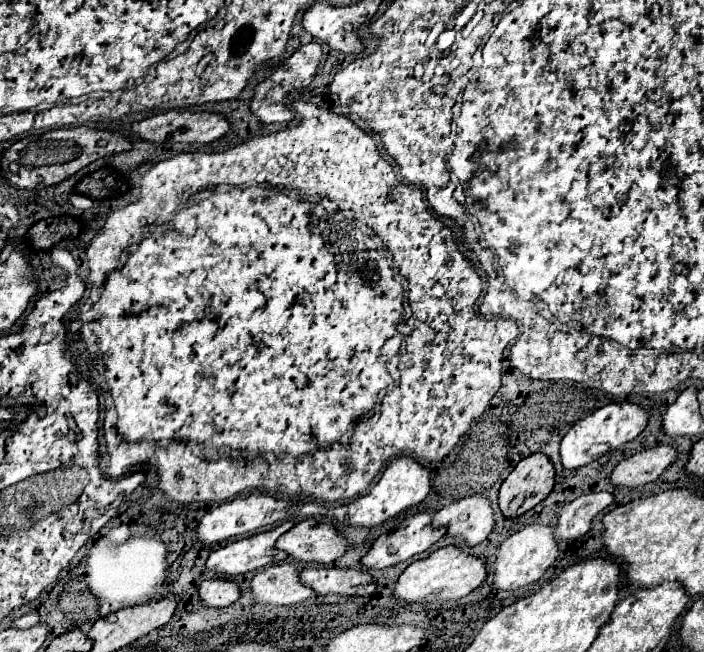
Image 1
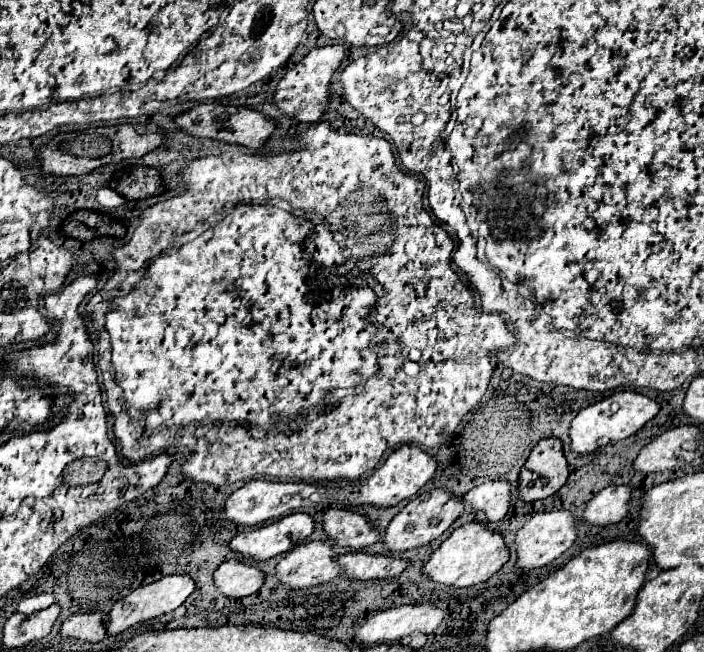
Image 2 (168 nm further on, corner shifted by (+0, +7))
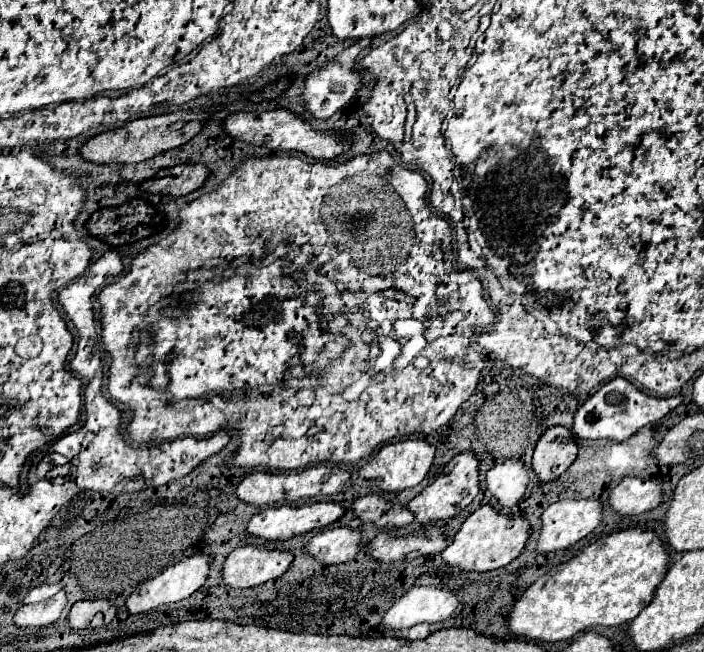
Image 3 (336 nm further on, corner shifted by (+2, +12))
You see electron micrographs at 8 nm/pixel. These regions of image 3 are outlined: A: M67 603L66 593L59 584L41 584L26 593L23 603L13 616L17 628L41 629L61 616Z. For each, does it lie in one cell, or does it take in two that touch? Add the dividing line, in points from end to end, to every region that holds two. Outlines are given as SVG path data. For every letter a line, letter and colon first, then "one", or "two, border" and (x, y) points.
A: two, border (62, 589), (57, 590), (43, 601), (23, 603)

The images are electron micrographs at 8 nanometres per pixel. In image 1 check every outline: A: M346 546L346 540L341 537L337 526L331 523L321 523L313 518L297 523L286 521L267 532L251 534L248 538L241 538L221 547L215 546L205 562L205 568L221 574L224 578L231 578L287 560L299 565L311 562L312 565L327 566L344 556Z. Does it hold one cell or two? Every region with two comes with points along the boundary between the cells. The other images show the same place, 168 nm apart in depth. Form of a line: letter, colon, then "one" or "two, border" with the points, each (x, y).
A: two, border (294, 523), (275, 543), (287, 555), (288, 559)

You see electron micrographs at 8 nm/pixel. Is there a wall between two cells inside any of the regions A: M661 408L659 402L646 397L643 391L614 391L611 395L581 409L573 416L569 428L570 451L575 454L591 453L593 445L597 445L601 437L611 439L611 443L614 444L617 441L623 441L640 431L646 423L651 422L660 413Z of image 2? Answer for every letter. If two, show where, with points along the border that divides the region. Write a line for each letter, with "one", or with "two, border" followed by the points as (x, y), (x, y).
A: one

